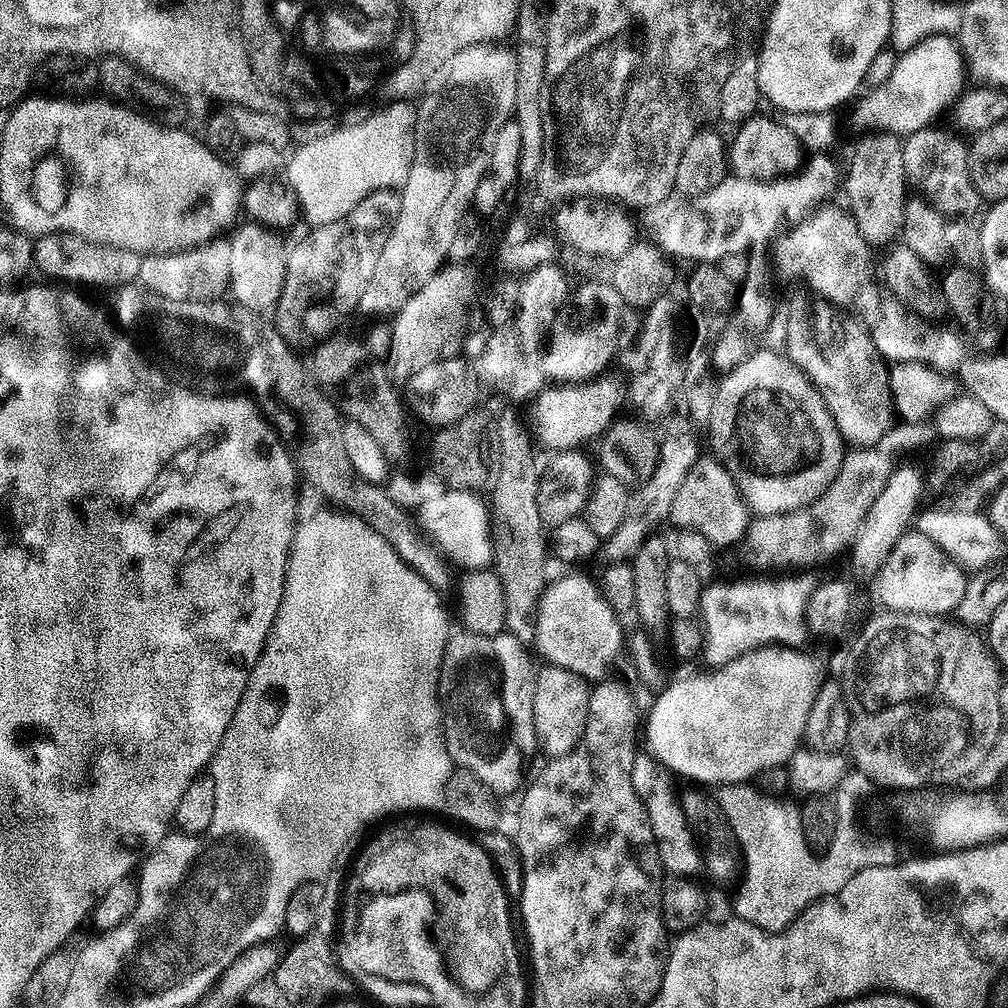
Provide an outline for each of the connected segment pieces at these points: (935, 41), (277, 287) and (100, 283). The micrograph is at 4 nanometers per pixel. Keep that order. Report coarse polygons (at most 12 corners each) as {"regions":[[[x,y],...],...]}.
{"regions":[[[931,36],[851,105],[860,134],[903,138],[965,88],[957,41]],[[242,224],[230,236],[228,292],[239,307],[275,309],[286,244]],[[78,234],[35,237],[32,263],[49,281],[123,289],[141,253]]]}

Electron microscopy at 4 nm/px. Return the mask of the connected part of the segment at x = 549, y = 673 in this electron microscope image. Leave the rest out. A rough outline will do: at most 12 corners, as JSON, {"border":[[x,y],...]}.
{"border":[[553,664],[535,673],[534,730],[551,758],[586,730],[589,681]]}

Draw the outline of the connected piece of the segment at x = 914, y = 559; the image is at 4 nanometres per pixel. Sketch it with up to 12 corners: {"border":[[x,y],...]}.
{"border":[[930,538],[894,542],[881,609],[947,617],[968,576]]}

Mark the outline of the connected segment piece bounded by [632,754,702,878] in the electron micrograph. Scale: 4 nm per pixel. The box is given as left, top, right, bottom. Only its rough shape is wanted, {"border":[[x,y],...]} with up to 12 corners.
{"border":[[637,755],[632,781],[665,873],[701,867],[673,773]]}

